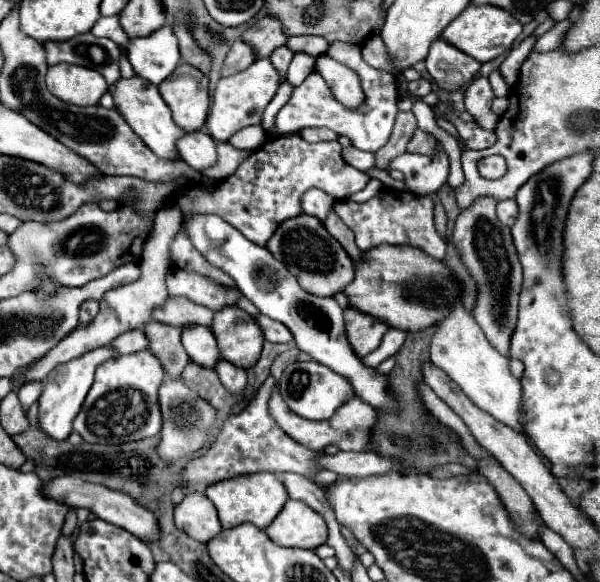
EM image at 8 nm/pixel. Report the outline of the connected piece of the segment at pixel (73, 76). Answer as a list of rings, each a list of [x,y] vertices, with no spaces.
[[[66,63],[48,69],[46,85],[54,97],[72,105],[98,105],[108,89],[106,79],[98,71]]]

